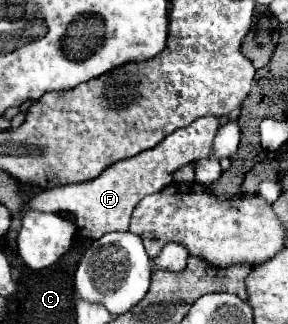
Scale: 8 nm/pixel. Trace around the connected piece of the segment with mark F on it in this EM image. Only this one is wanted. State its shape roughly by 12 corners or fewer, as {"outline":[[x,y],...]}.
{"outline":[[218,117],[176,129],[96,179],[26,205],[72,215],[78,233],[128,231],[134,207],[210,153]]}

